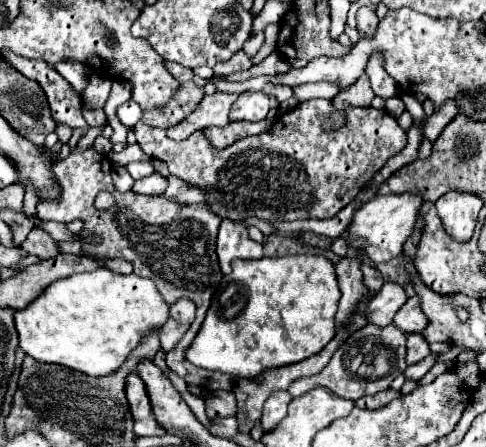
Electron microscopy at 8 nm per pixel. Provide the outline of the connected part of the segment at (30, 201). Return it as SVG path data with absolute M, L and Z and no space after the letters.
M28 186L26 196L24 196L24 212L30 214L32 218L36 216L36 204L38 204L38 200L36 200L36 192L34 192L32 186Z

